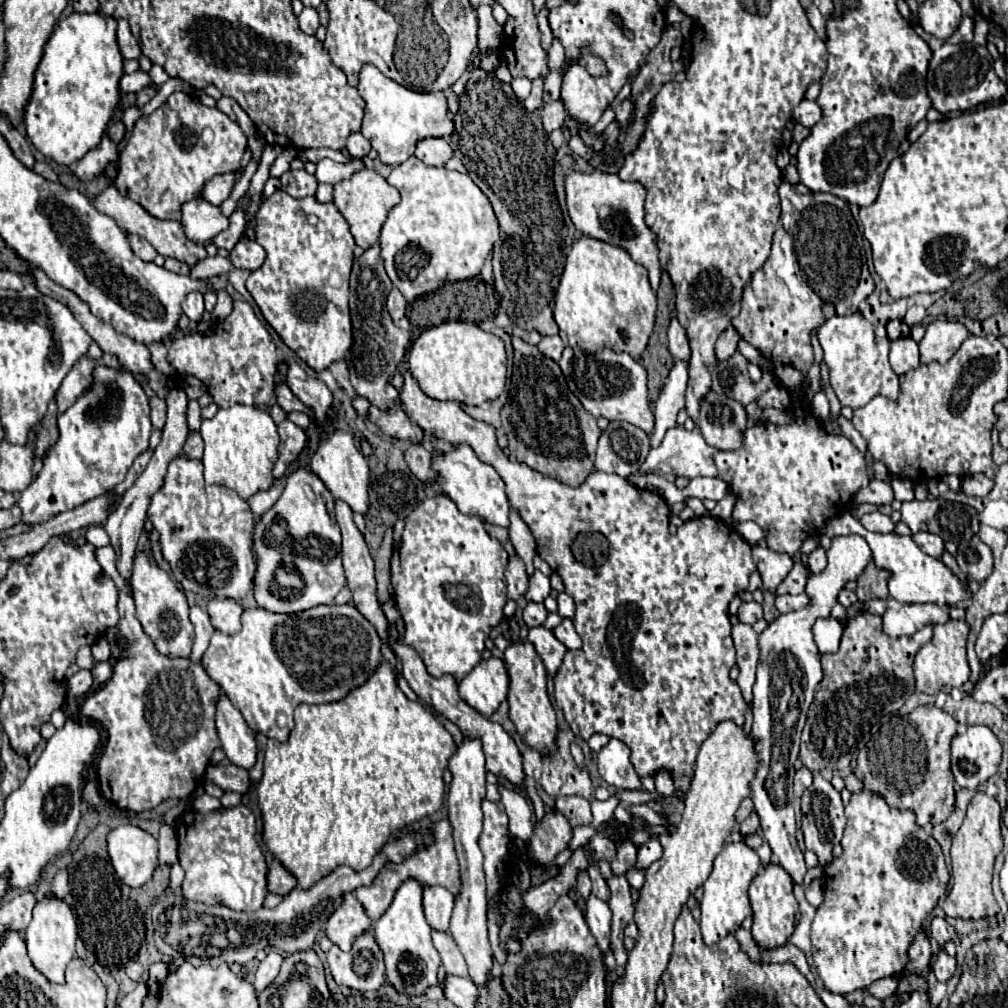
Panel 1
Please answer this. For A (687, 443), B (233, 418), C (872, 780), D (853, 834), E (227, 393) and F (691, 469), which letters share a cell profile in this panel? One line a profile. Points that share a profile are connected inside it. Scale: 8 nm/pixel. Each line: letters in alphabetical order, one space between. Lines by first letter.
A F
B
C
D
E

